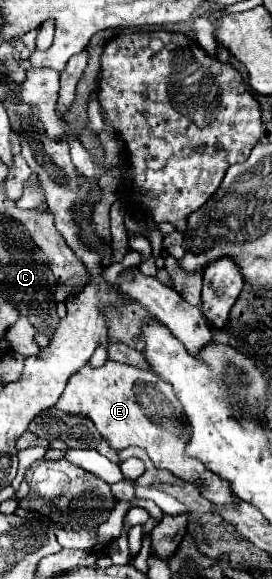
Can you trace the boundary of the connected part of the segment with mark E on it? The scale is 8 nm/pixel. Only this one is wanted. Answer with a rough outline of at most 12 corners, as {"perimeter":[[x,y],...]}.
{"perimeter":[[117,361],[85,365],[55,407],[85,413],[119,451],[235,505],[229,481],[185,453],[171,385]]}

